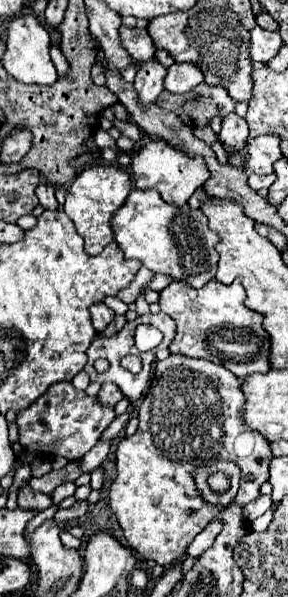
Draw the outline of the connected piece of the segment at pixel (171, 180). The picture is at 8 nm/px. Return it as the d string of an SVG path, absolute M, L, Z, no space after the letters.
M149 140L131 152L131 178L135 188L155 188L165 202L183 206L209 180L209 172L201 156L187 156L187 152L165 140Z

